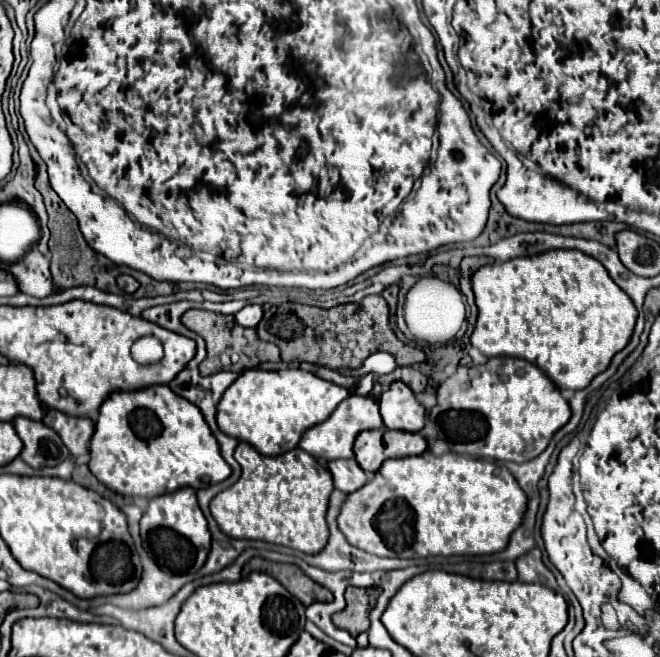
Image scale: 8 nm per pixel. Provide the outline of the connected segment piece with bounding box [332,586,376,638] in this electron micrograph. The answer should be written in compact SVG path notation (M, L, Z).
M350 586L346 590L346 608L336 612L332 616L332 622L338 628L348 630L354 638L360 632L368 630L368 626L370 626L368 614L370 614L370 610L374 606L374 600L376 600L372 592L374 592L372 588L354 588L354 586Z

